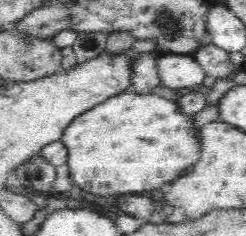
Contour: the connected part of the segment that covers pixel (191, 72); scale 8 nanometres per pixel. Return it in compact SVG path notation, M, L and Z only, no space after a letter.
M159 54L157 68L160 84L170 89L195 87L201 85L206 78L205 72L192 54Z

